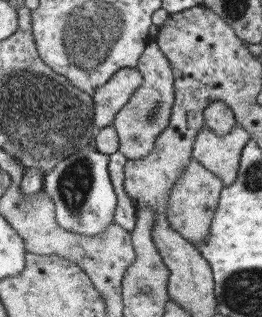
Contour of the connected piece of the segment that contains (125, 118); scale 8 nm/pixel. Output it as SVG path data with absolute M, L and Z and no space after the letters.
M150 39L143 48L135 68L143 78L142 84L132 93L111 122L117 134L117 150L126 159L142 158L152 150L154 139L168 124L173 105L173 76L170 65L154 39Z

